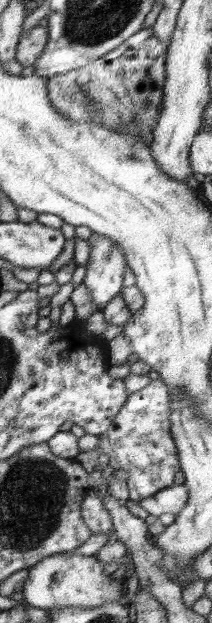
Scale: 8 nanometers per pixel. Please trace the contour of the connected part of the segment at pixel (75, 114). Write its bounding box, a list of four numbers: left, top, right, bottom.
[47,28,168,144]

